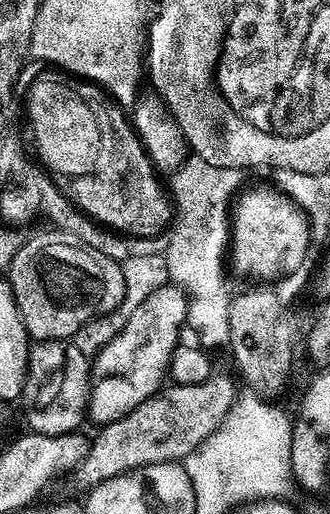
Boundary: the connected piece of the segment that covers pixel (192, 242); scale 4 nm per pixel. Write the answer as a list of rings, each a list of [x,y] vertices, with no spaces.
[[[191,154],[184,161],[182,168],[170,179],[172,182],[171,188],[169,184],[169,192],[173,197],[173,219],[166,233],[167,246],[163,253],[166,258],[166,272],[168,281],[181,289],[187,298],[188,329],[191,328],[195,332],[200,340],[198,343],[207,350],[219,346],[226,347],[231,341],[229,306],[232,299],[223,274],[223,264],[225,268],[225,255],[229,244],[229,205],[240,191],[239,183],[242,182],[243,176],[245,176],[244,169],[209,166],[209,162]]]

